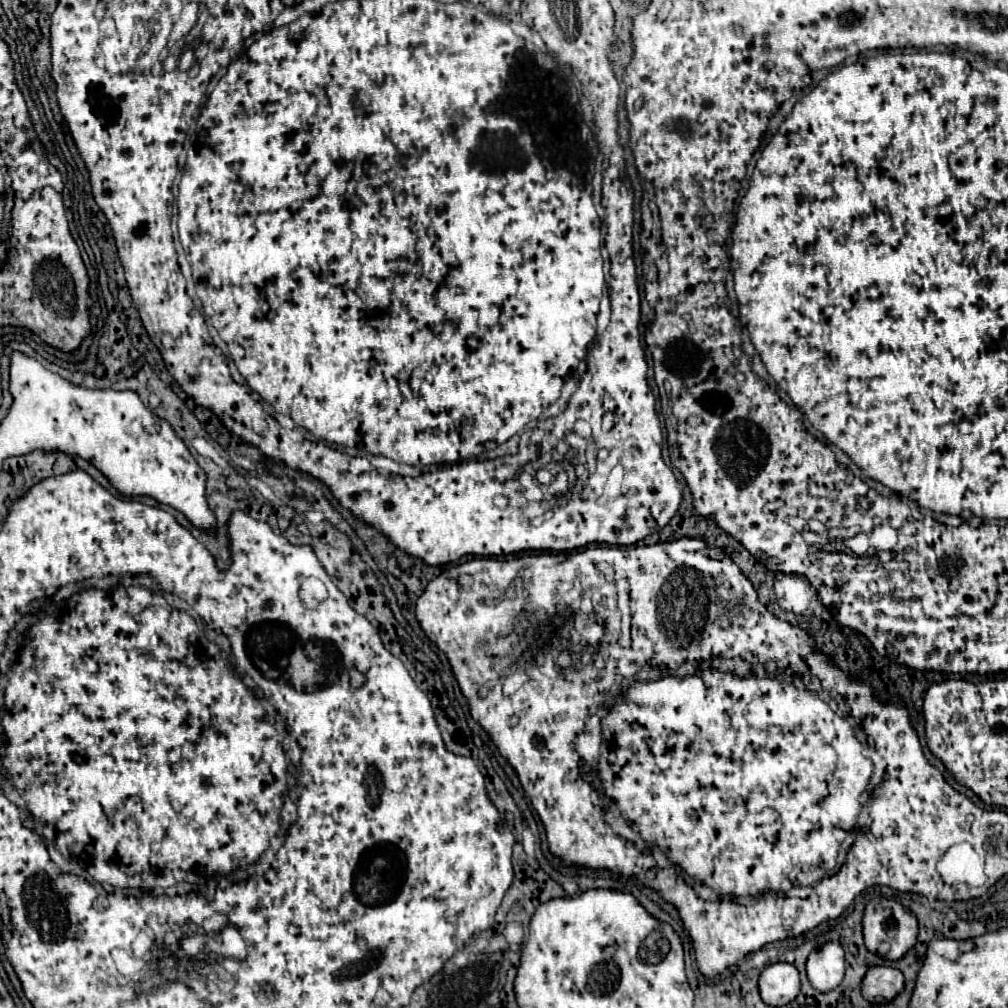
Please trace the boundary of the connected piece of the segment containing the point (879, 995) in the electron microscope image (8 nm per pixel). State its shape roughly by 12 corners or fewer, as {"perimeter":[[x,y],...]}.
{"perimeter":[[869,967],[861,993],[869,1003],[889,1003],[903,991],[895,967]]}

